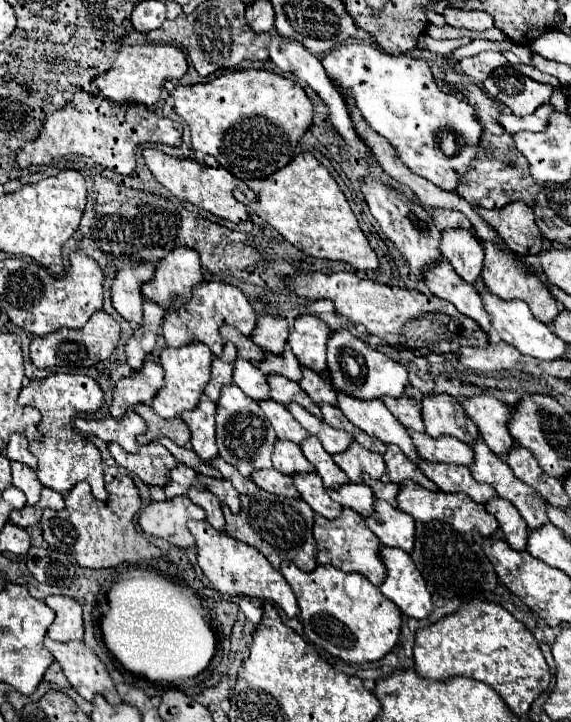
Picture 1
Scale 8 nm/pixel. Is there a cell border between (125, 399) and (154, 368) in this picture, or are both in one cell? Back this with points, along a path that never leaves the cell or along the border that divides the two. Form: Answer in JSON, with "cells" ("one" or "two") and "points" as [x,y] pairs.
{"cells":"one","points":[[143,380]]}

